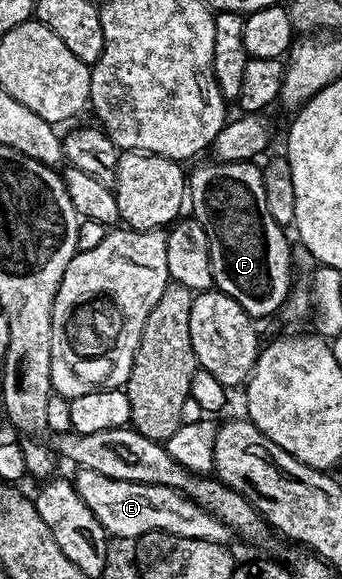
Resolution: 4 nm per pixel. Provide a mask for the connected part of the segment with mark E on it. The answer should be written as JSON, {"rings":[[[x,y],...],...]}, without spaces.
{"rings":[[[78,468],[76,474],[78,477],[72,480],[74,488],[111,537],[123,536],[133,541],[149,532],[167,532],[180,538],[196,538],[224,545],[231,543],[232,529],[227,524],[174,488],[104,478],[104,474],[96,474],[96,470],[87,468]]]}

